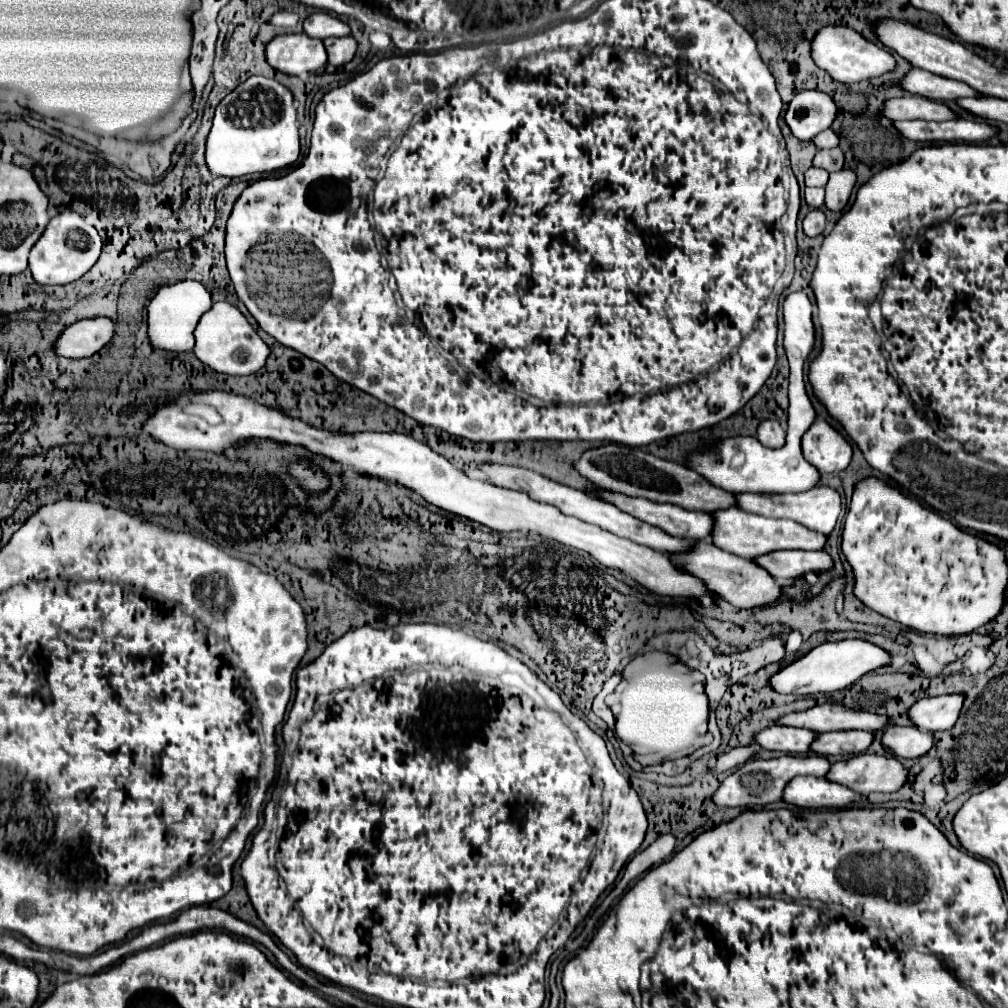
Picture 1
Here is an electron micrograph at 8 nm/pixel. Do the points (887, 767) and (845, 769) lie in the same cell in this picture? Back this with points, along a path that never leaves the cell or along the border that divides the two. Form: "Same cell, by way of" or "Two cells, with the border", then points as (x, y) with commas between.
Same cell, by way of (870, 759)

